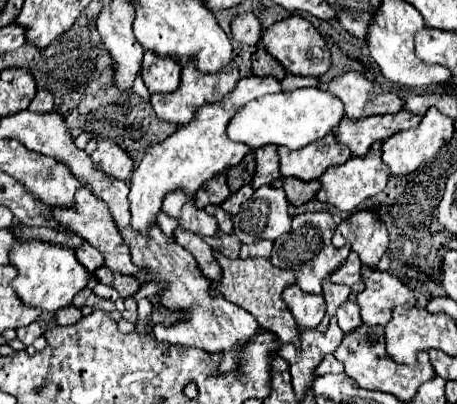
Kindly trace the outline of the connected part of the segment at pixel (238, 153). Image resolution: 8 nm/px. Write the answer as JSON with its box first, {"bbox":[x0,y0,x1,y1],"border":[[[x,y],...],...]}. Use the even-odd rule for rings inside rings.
{"bbox":[129,76,281,236],"border":[[[271,76],[241,78],[229,96],[225,96],[217,104],[205,104],[203,108],[199,108],[195,120],[191,120],[187,126],[181,126],[175,134],[171,134],[163,142],[151,146],[131,176],[129,202],[131,202],[133,230],[147,236],[151,226],[157,226],[157,216],[161,212],[163,198],[167,192],[183,190],[187,196],[193,198],[207,180],[211,180],[213,176],[221,174],[231,166],[237,166],[245,158],[245,154],[251,152],[251,146],[243,146],[241,142],[231,142],[227,138],[227,122],[231,120],[231,114],[237,114],[237,110],[243,108],[247,102],[277,90],[281,90],[281,82],[277,78]]]}

